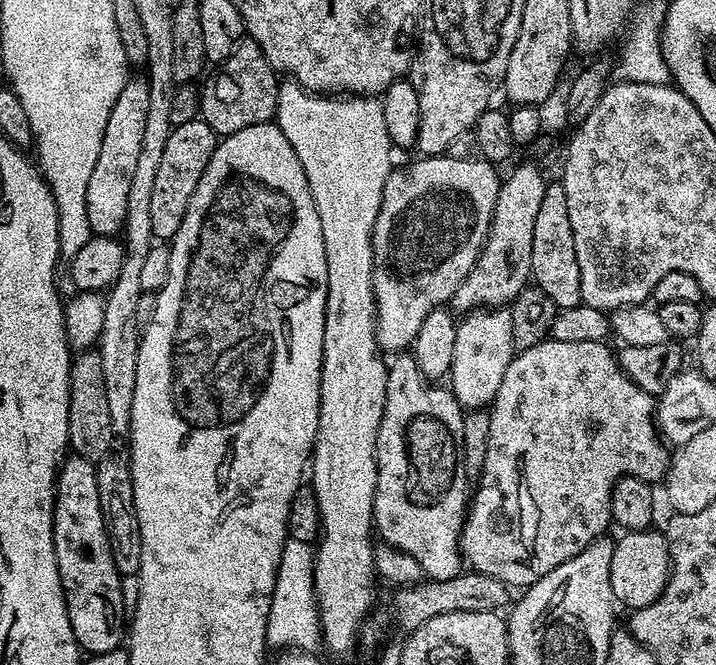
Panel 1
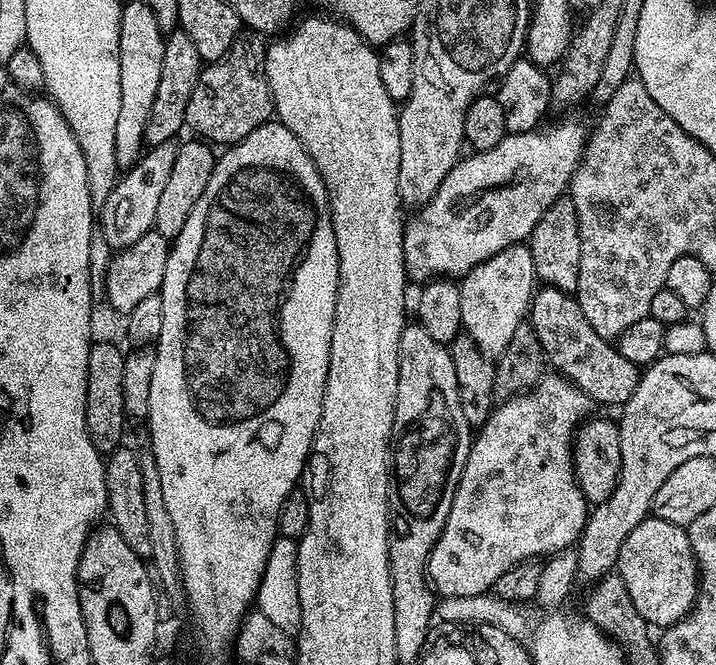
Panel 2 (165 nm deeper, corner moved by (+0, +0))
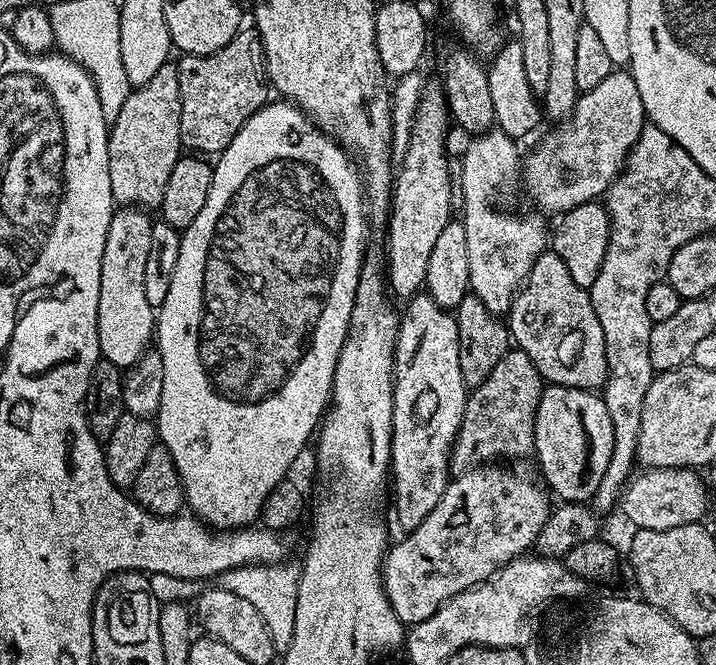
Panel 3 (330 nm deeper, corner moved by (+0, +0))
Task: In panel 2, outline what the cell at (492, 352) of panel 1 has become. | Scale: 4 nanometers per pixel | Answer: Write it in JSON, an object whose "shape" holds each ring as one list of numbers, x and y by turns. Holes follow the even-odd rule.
{"shape":[[527,243,515,244,474,266,459,281,461,294,461,326,463,331,474,342,478,342,478,350,482,354,493,358,500,357,509,345,510,338,513,337,514,330,525,323,530,312,532,297,538,287,536,271,534,270,534,258,530,254]]}

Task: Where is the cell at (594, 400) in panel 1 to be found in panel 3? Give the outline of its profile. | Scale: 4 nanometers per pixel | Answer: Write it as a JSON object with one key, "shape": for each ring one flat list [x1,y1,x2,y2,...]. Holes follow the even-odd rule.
{"shape":[[498,467,472,468,449,479,438,506,405,540,389,547,382,569,384,593,404,625,426,622,447,600,490,579,535,545,538,530,546,526,549,493,530,477]]}

